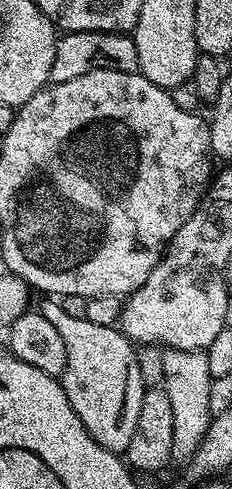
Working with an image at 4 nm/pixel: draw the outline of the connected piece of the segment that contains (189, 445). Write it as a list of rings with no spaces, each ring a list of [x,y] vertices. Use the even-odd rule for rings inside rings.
[[[166,350],[163,354],[163,384],[167,398],[171,400],[172,432],[171,432],[171,453],[172,462],[181,465],[188,464],[189,458],[199,449],[203,437],[209,428],[209,422],[213,420],[211,413],[210,390],[211,390],[211,369],[207,369],[207,357],[204,351],[171,351]]]

